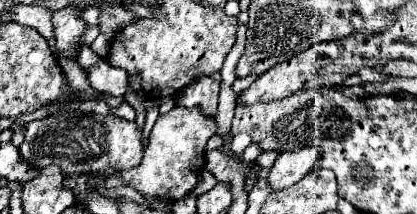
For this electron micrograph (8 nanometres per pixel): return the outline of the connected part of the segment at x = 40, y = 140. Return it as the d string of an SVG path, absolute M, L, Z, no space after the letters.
M60 110L54 112L42 120L34 120L26 126L24 142L18 148L20 156L36 166L36 168L46 168L50 164L58 166L66 176L68 174L80 174L80 172L90 172L90 174L100 174L106 168L116 168L116 170L128 170L140 164L142 160L142 130L134 122L128 122L118 116L100 116L94 112L80 112L80 110Z

